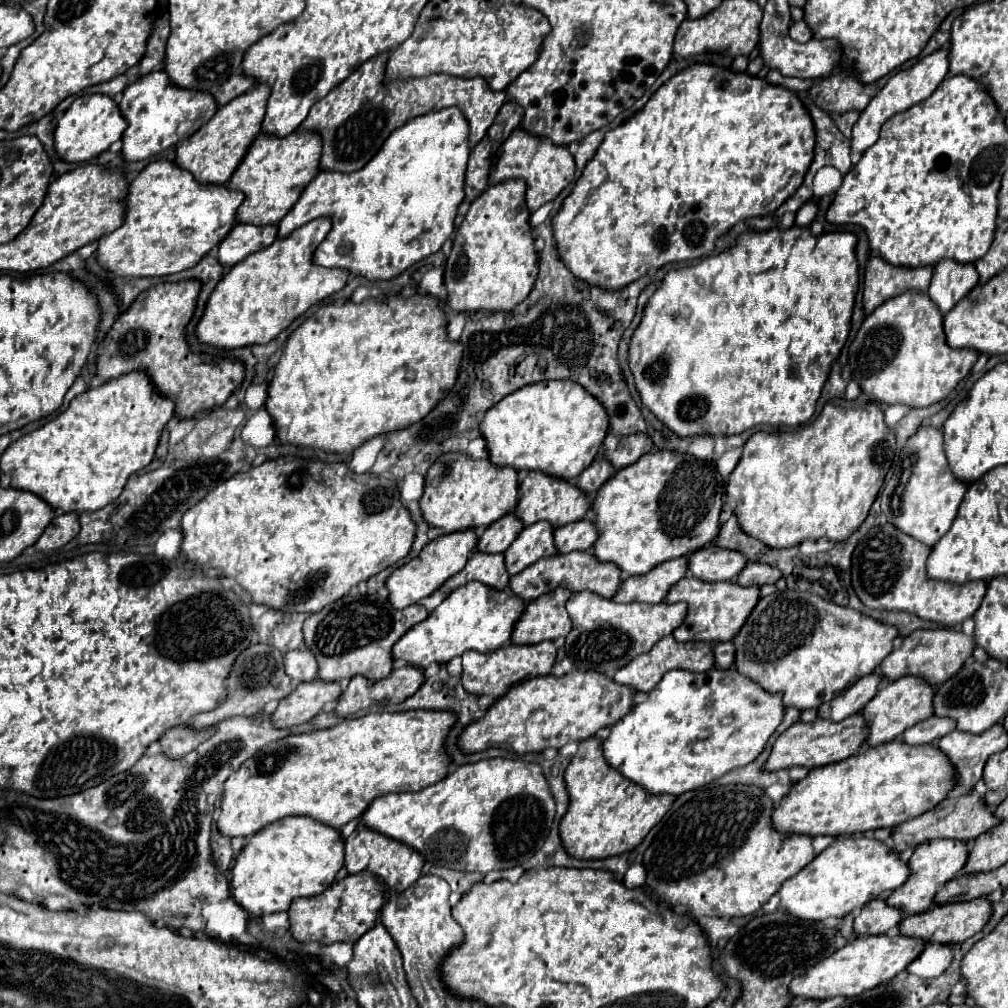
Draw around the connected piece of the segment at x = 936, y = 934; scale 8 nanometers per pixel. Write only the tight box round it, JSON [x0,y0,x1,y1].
[900,898,992,944]

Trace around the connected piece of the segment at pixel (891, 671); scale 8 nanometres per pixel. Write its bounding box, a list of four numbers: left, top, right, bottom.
[880,628,974,686]

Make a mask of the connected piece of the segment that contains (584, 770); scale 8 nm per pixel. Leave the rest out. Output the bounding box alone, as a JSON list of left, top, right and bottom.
[558,738,676,860]

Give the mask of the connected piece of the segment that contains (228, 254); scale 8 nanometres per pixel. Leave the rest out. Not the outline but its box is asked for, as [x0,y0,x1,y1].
[218,224,276,268]

